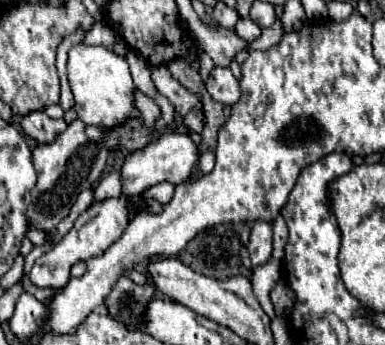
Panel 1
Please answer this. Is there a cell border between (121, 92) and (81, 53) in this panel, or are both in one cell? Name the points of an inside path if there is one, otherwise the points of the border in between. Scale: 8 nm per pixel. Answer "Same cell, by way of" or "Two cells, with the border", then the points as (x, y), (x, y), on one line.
Same cell, by way of (117, 70)

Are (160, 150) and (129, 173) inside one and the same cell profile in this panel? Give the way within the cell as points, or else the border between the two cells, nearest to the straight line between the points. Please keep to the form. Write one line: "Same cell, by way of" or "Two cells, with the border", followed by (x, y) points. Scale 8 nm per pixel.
Same cell, by way of (147, 162)

